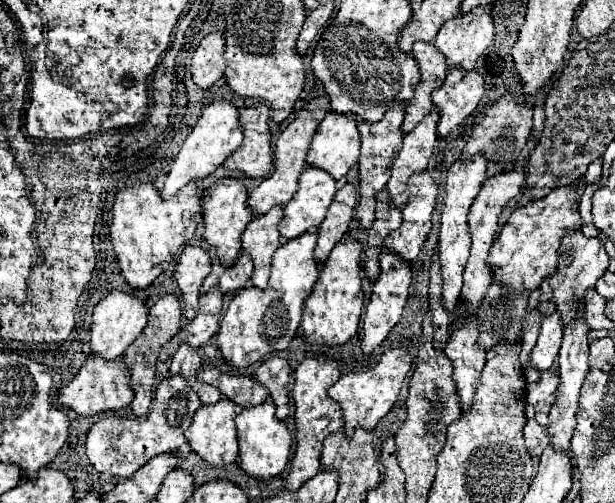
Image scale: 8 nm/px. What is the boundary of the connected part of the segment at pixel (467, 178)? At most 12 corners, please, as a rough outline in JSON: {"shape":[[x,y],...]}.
{"shape":[[455,161],[447,173],[439,261],[443,307],[453,315],[469,257],[467,213],[487,161]]}

